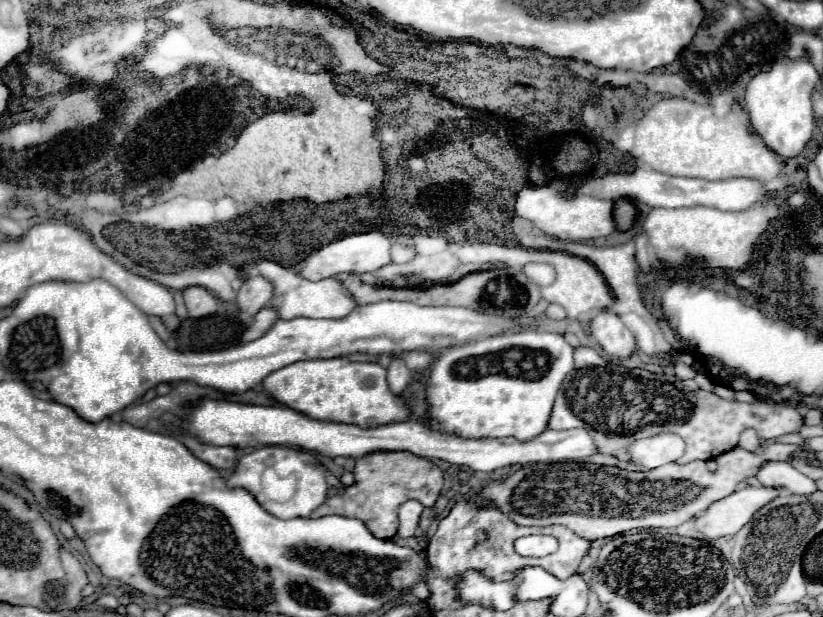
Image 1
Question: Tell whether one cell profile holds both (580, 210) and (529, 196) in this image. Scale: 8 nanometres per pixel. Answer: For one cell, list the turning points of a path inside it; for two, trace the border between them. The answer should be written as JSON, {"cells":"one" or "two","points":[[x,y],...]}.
{"cells":"one","points":[[555,207]]}

